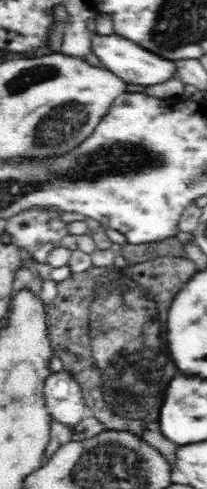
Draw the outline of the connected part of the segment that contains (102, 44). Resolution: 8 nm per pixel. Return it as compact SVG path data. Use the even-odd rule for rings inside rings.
M94 33L92 52L100 58L100 61L110 72L120 76L128 84L152 86L152 84L164 84L172 78L178 78L178 66L174 60L166 60L166 58L152 54L152 52L148 52L136 44L124 42L124 38L118 38L118 36L104 36Z

